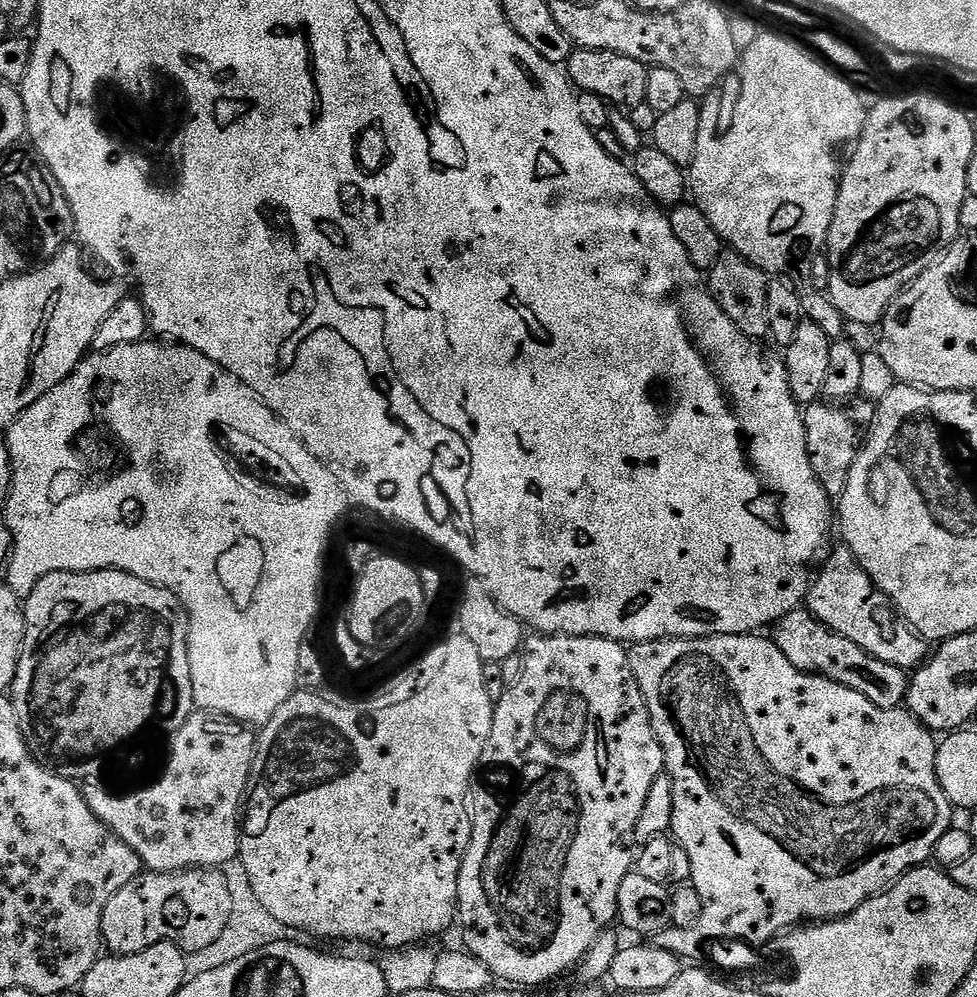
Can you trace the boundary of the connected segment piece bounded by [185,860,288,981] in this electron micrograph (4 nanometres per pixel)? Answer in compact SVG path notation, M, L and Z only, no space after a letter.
M238 861L223 867L224 880L227 882L227 890L230 891L231 916L226 927L219 934L216 941L210 943L205 949L194 951L187 955L186 976L187 981L198 978L199 975L209 970L216 970L219 966L229 965L235 959L250 954L253 950L260 950L263 946L273 945L274 942L287 939L288 929L278 918L272 914L258 900L254 888L250 884L250 876L246 868Z

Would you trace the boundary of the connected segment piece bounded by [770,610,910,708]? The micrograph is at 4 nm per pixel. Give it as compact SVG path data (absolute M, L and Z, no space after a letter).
M797 610L783 616L771 629L770 638L798 670L815 672L842 686L850 686L850 690L858 690L858 694L870 698L870 702L879 708L898 708L905 703L910 679L905 669L890 666L890 662L882 662L866 654L862 646L854 646L850 638L842 638L842 634L827 628L807 610Z

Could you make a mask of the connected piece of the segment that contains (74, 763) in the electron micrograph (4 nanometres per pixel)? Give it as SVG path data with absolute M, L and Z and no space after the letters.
M103 568L97 572L51 572L34 586L34 590L23 601L24 645L18 658L18 670L10 689L10 699L18 714L24 741L32 751L32 757L45 768L64 776L67 780L108 779L112 784L125 784L128 790L147 788L161 771L166 749L176 731L192 717L194 711L194 686L190 678L188 657L188 612L182 602L170 590L142 582L134 574Z

